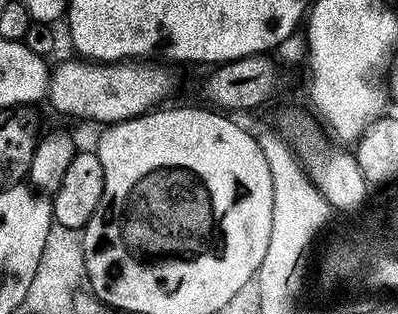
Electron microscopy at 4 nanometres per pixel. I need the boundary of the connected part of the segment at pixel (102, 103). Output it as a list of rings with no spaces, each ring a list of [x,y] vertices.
[[[79,57],[61,62],[50,70],[47,101],[65,114],[99,122],[99,125],[122,123],[146,115],[167,98],[175,83],[168,66],[155,61],[119,60],[100,63]]]

